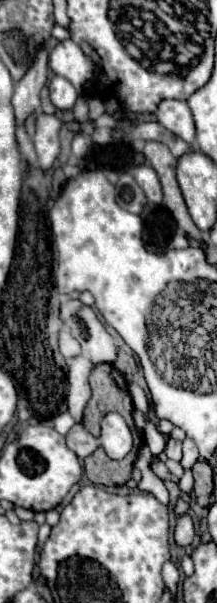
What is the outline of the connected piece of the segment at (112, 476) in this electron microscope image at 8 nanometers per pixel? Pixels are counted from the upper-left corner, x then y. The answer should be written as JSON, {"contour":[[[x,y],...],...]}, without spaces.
{"contour":[[[97,447],[95,453],[85,457],[85,475],[95,485],[125,485],[131,479],[131,469],[135,461],[135,449],[123,461],[113,461],[103,453],[103,447]]]}

